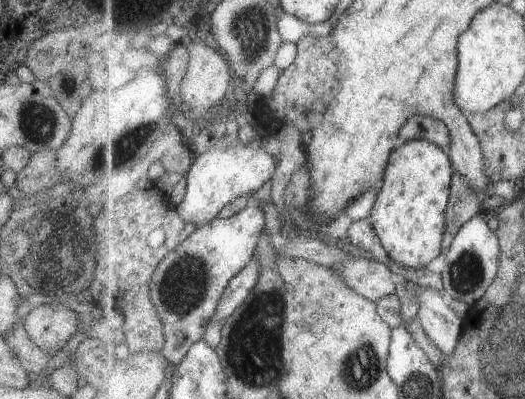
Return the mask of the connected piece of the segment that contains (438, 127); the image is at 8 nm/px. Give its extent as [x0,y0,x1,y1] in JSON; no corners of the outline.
[398,115,451,150]

